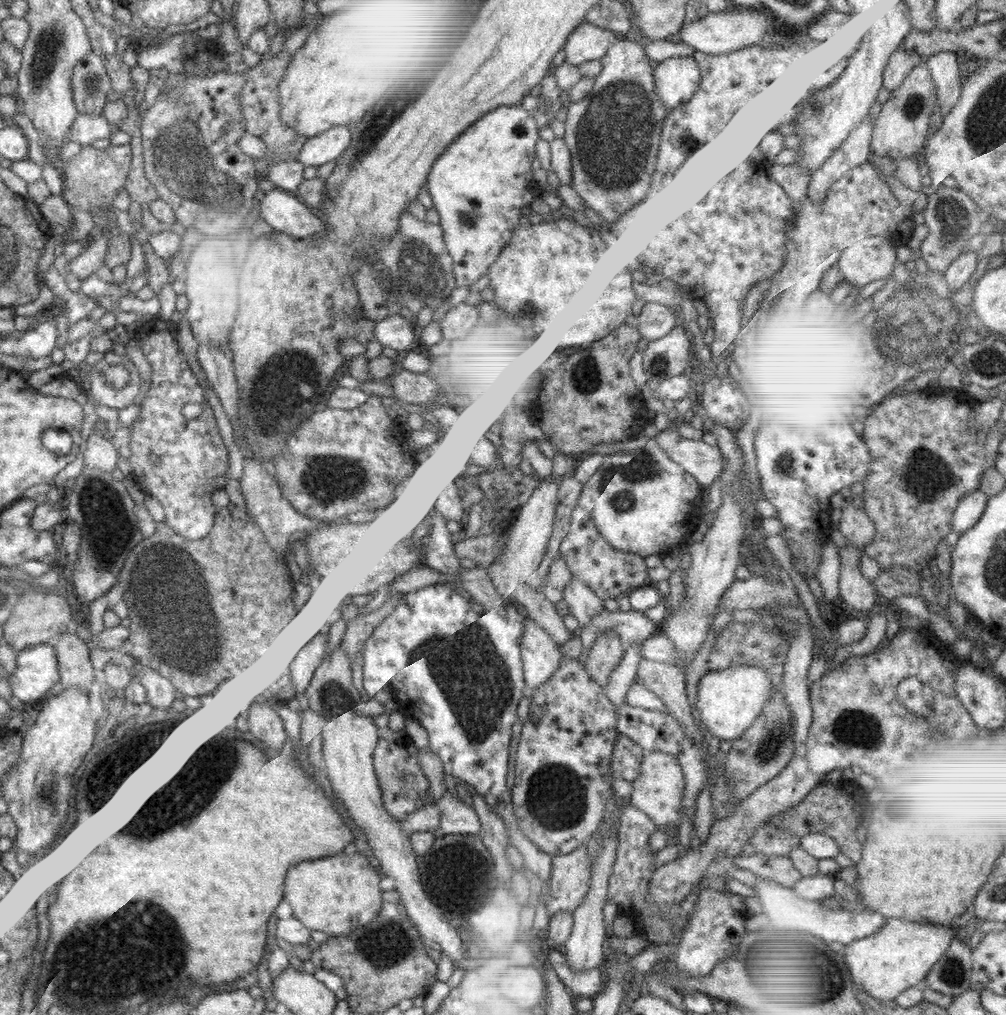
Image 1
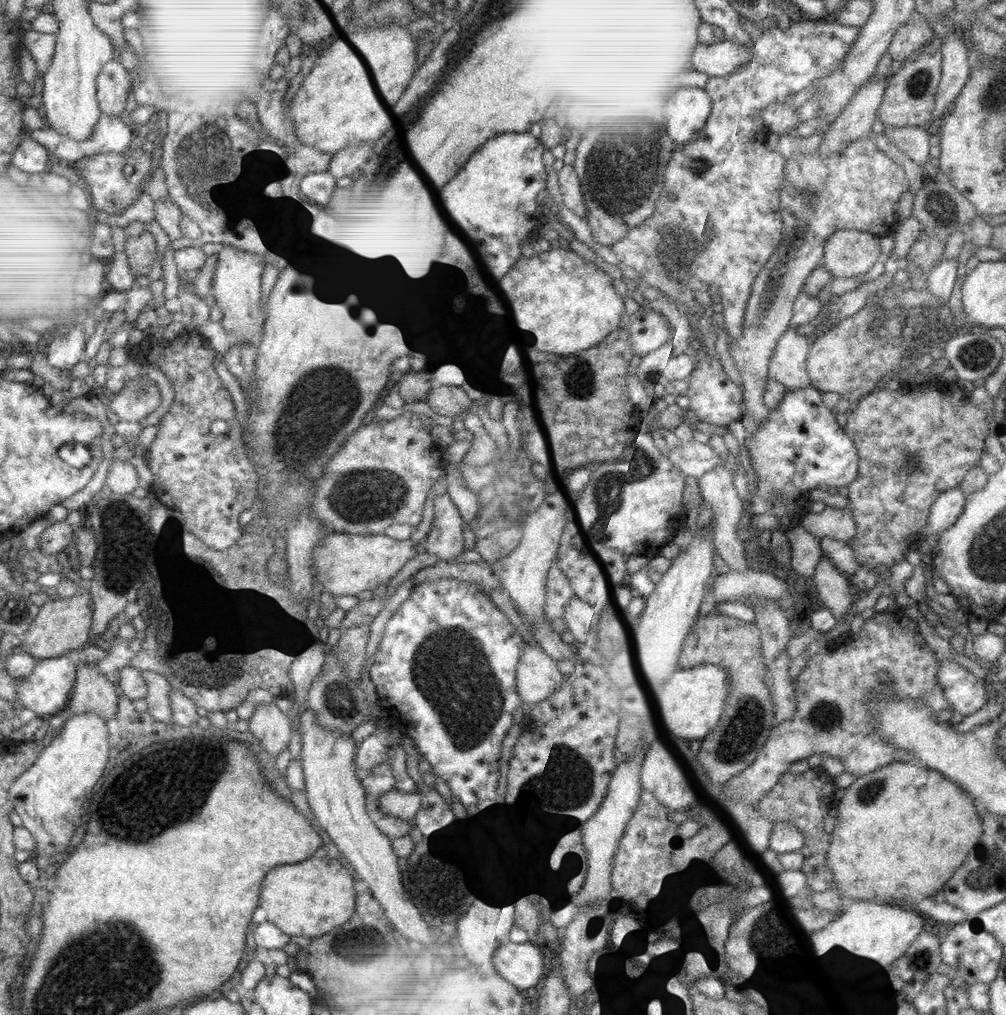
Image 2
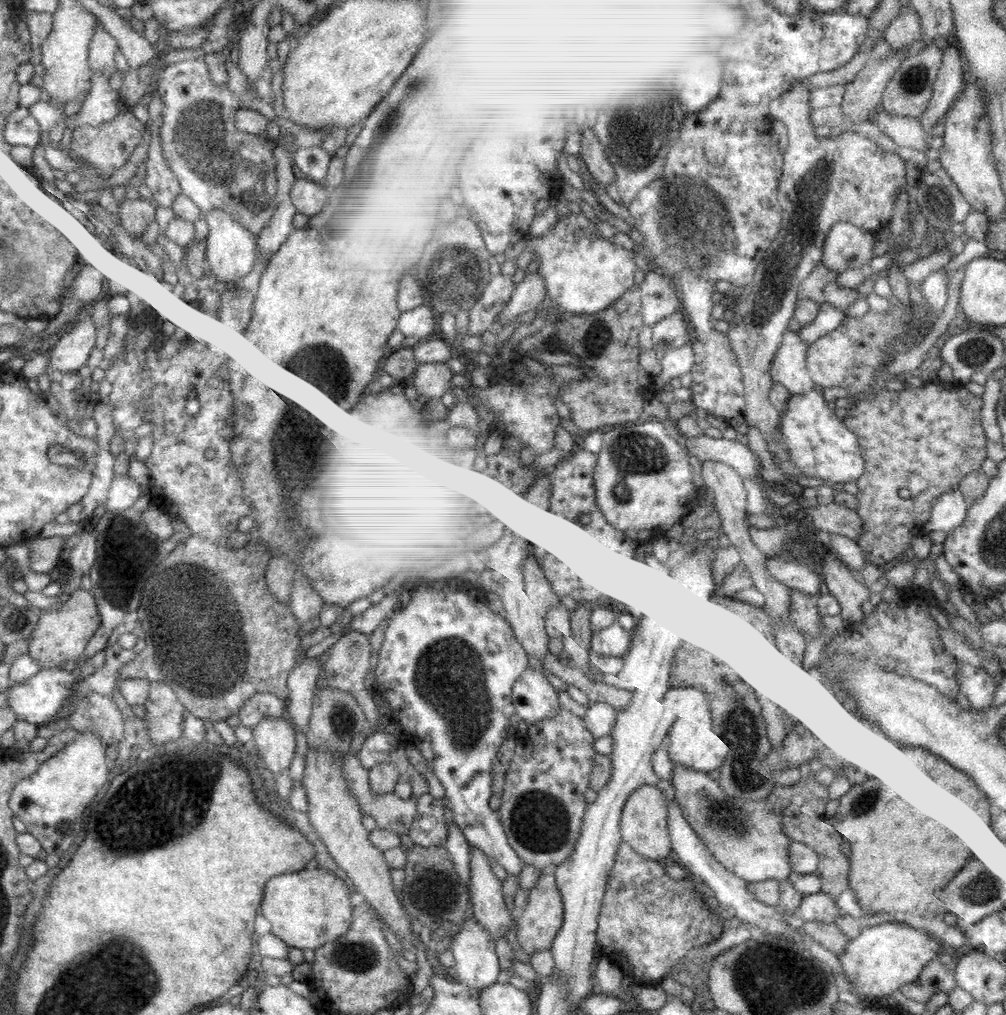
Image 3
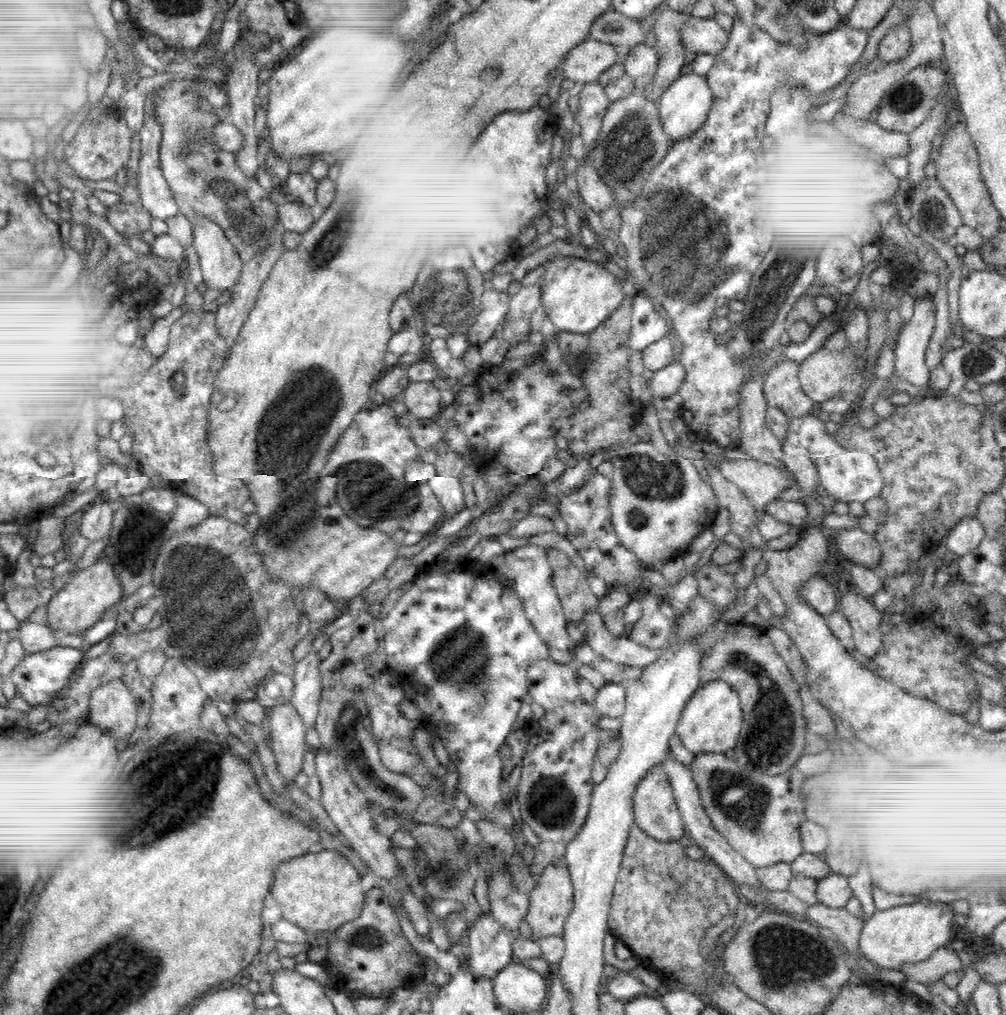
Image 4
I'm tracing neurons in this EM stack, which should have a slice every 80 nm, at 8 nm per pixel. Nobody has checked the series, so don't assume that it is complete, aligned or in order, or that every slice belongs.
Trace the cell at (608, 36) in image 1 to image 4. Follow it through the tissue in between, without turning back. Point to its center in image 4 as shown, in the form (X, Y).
(584, 63)

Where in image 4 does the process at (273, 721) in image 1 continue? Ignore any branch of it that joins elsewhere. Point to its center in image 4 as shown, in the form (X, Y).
(288, 735)

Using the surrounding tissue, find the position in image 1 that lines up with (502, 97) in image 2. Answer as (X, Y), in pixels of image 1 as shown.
(495, 71)

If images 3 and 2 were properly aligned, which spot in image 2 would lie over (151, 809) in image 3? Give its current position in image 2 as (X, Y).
(149, 803)

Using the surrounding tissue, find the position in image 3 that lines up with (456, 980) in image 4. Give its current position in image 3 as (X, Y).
(445, 1000)

